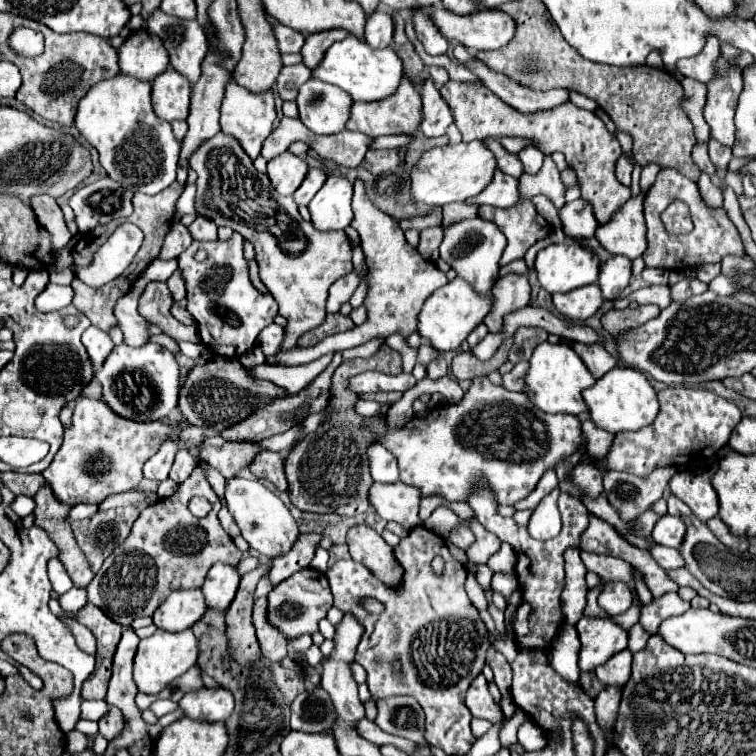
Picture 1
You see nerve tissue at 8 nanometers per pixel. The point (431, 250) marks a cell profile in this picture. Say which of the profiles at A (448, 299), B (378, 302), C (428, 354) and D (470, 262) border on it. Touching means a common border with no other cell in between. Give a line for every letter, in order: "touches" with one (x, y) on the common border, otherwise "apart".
A: apart
B: touches (423, 257)
C: apart
D: touches (441, 243)

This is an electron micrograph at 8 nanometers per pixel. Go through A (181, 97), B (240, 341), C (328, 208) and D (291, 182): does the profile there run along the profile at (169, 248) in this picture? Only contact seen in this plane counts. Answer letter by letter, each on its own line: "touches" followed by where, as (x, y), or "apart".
A: apart
B: touches (186, 248)
C: apart
D: apart

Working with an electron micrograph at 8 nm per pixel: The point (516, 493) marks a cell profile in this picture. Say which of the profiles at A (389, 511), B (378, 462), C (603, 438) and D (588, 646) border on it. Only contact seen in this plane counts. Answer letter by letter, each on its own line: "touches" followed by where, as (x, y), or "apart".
A: touches (412, 485)
B: touches (391, 454)
C: touches (582, 432)
D: apart

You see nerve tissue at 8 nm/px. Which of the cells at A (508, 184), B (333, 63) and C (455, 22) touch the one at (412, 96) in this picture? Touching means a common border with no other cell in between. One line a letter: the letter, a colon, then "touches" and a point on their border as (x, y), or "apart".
A: apart
B: touches (382, 98)
C: apart

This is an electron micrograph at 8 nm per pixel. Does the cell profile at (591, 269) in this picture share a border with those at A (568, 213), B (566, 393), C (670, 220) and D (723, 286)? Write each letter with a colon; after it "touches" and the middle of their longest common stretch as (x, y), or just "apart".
A: touches (575, 239)
B: apart
C: apart
D: apart

